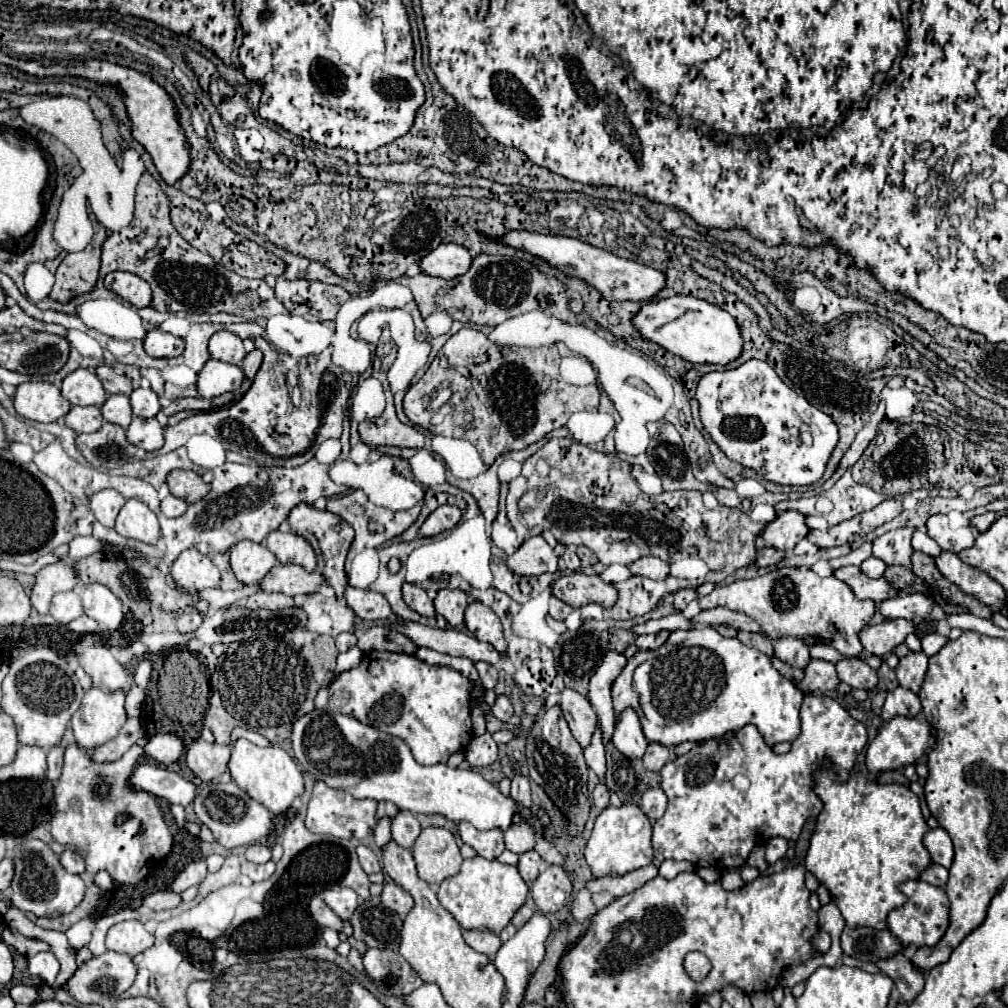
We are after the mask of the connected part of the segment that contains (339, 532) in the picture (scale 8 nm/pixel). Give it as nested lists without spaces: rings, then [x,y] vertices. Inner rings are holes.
[[[307,503],[295,505],[289,511],[289,515],[287,515],[287,523],[291,527],[291,533],[301,535],[307,541],[309,541],[309,531],[313,533],[313,537],[319,543],[319,563],[317,563],[317,571],[323,575],[323,579],[327,581],[327,585],[331,585],[335,589],[335,597],[337,599],[343,599],[343,593],[345,593],[345,587],[347,587],[347,577],[345,577],[345,571],[343,571],[343,563],[345,563],[349,545],[353,541],[351,525],[347,521],[339,519],[339,515],[333,515],[329,511],[319,511],[315,507],[307,505]]]

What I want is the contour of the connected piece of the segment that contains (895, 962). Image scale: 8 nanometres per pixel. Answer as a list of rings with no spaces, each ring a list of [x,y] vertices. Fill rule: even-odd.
[[[903,953],[895,955],[895,959],[887,959],[887,963],[877,963],[877,967],[889,979],[893,979],[893,983],[899,989],[905,1003],[913,1003],[917,999],[917,995],[923,991],[925,975],[921,971],[917,971],[913,967],[913,963],[909,959],[905,959]]]

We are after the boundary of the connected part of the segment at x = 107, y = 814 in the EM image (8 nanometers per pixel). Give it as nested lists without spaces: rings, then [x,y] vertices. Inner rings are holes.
[[[79,745],[65,749],[63,773],[55,783],[55,815],[51,817],[51,833],[63,845],[73,845],[85,859],[87,873],[107,871],[119,885],[135,885],[153,865],[171,851],[173,835],[153,795],[133,791],[127,779],[135,771],[143,749],[133,745],[115,763],[91,763],[87,751]],[[123,823],[125,827],[117,827]]]

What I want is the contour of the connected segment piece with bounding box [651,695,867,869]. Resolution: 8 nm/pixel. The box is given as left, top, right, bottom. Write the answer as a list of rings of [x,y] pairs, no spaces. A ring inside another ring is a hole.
[[[809,695],[809,697],[805,697],[805,701],[803,701],[800,709],[800,719],[801,731],[799,737],[793,741],[791,751],[785,753],[785,755],[775,755],[775,753],[771,751],[771,747],[765,745],[765,741],[763,741],[761,733],[757,731],[757,727],[755,727],[755,725],[745,725],[741,731],[737,731],[737,733],[735,733],[733,737],[729,737],[729,739],[711,739],[711,741],[707,741],[705,745],[699,745],[699,747],[691,749],[689,753],[685,753],[685,755],[673,759],[673,761],[669,761],[669,763],[661,769],[661,777],[663,777],[663,779],[661,779],[661,789],[665,791],[667,801],[669,801],[669,803],[667,803],[667,811],[665,811],[665,815],[663,815],[659,821],[653,823],[653,839],[651,839],[651,843],[653,843],[655,857],[657,857],[659,861],[675,859],[675,861],[691,861],[691,863],[695,863],[697,867],[725,869],[725,867],[739,867],[739,865],[745,865],[745,861],[747,861],[751,849],[753,849],[755,843],[759,843],[761,839],[769,841],[771,837],[779,837],[779,835],[785,837],[785,839],[793,839],[793,837],[797,839],[799,833],[801,833],[801,829],[803,829],[803,825],[805,825],[805,821],[807,821],[809,817],[817,817],[817,815],[821,813],[821,809],[823,809],[823,801],[815,795],[815,773],[817,773],[817,769],[819,769],[819,759],[827,759],[827,761],[829,761],[829,769],[835,773],[837,781],[845,783],[845,781],[849,779],[849,773],[851,773],[851,769],[853,769],[853,765],[855,765],[857,755],[859,755],[859,753],[863,751],[863,747],[867,745],[867,731],[865,731],[865,725],[859,723],[859,721],[855,721],[855,719],[853,719],[835,699],[831,699],[831,697],[821,697],[821,695]],[[731,779],[734,779],[734,781],[751,781],[751,785],[749,785],[749,789],[747,789],[745,793],[739,793],[739,791],[733,787]]]

